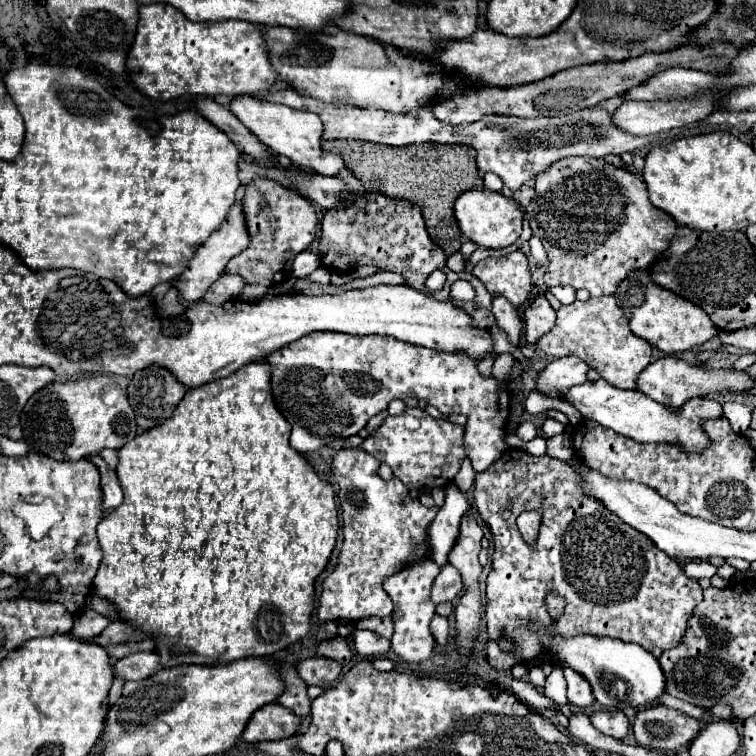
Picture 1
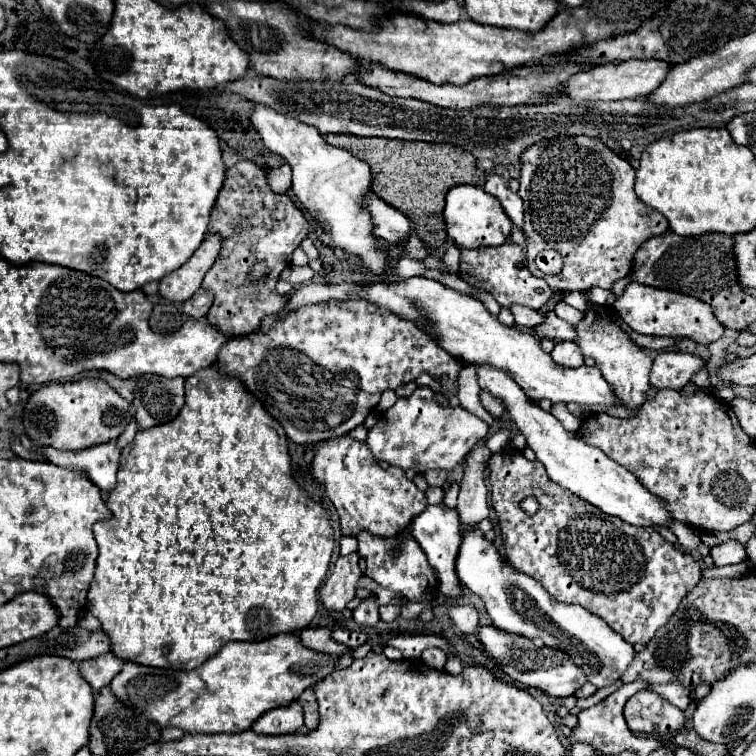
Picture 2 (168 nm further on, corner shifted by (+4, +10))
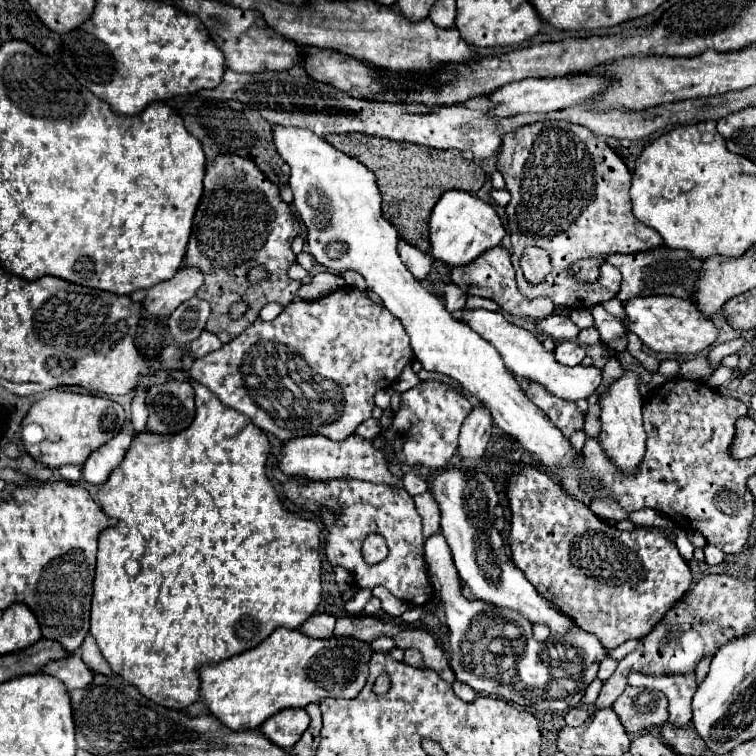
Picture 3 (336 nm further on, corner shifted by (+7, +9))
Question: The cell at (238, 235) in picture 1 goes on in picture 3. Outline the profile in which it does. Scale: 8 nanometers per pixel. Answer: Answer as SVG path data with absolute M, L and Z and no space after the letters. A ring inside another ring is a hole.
M181 268L169 282L149 288L143 306L151 316L169 316L179 304L195 296L201 282L203 278L197 268Z

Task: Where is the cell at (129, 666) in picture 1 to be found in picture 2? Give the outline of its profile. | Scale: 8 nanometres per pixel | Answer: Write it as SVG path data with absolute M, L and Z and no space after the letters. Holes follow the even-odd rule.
M106 653L104 657L94 657L80 663L84 679L92 685L94 691L100 691L102 687L110 685L110 681L120 673L124 667L124 659L120 659L116 653Z

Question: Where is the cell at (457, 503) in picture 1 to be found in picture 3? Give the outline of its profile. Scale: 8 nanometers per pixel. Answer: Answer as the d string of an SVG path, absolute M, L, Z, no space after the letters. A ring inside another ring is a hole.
M441 534L425 542L425 558L431 570L431 584L439 592L445 610L451 650L449 666L459 682L483 696L497 696L523 706L533 714L567 712L581 704L587 686L597 676L601 658L609 654L593 634L577 628L565 636L551 634L545 642L537 642L531 622L517 610L469 600L461 594L459 576Z

